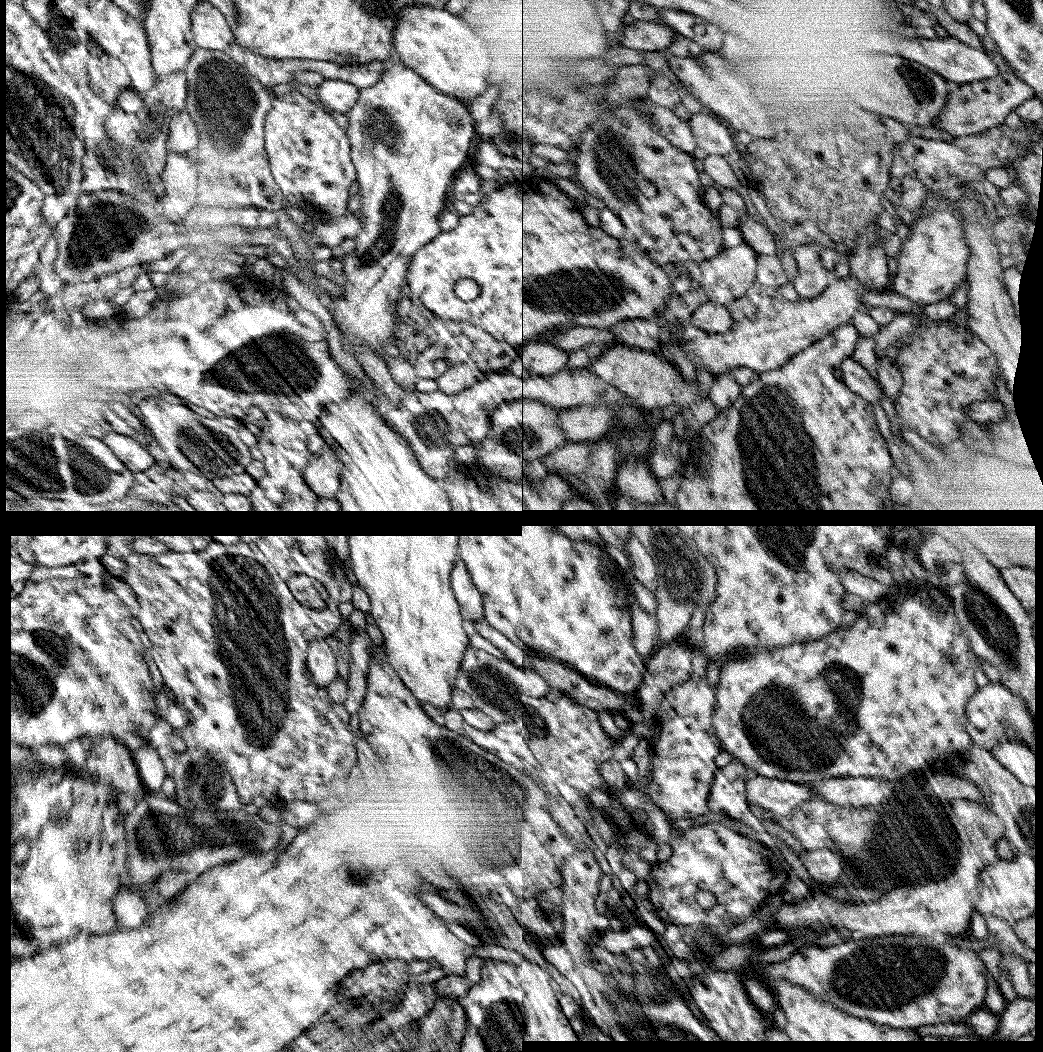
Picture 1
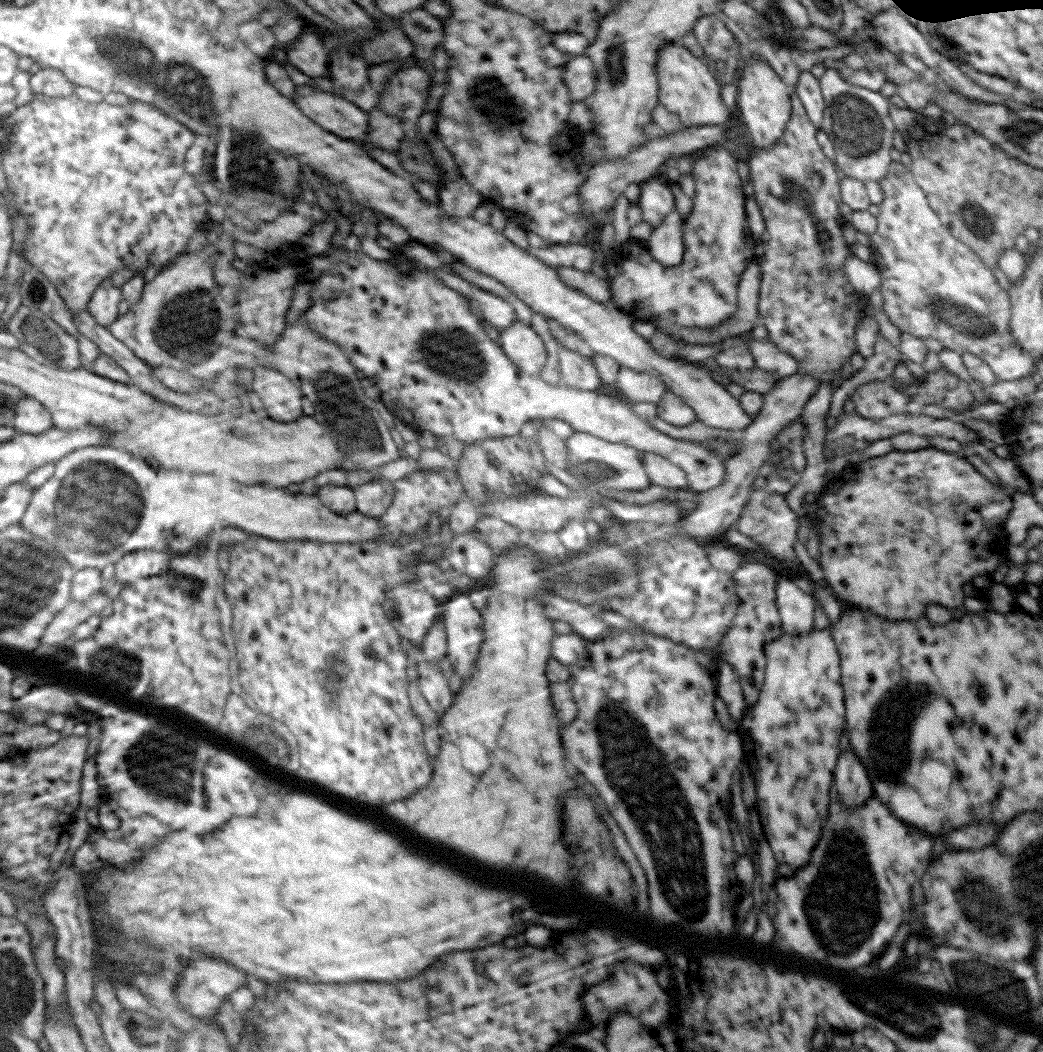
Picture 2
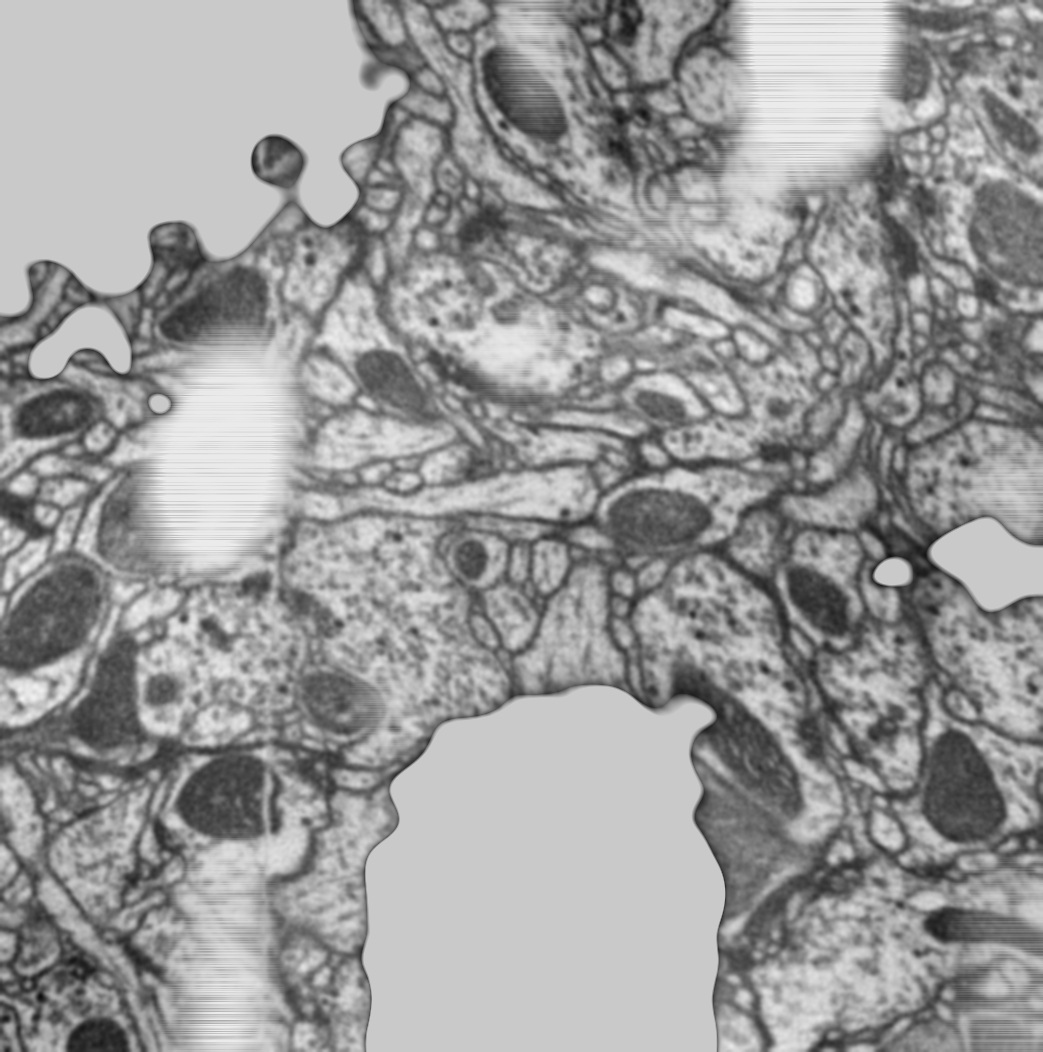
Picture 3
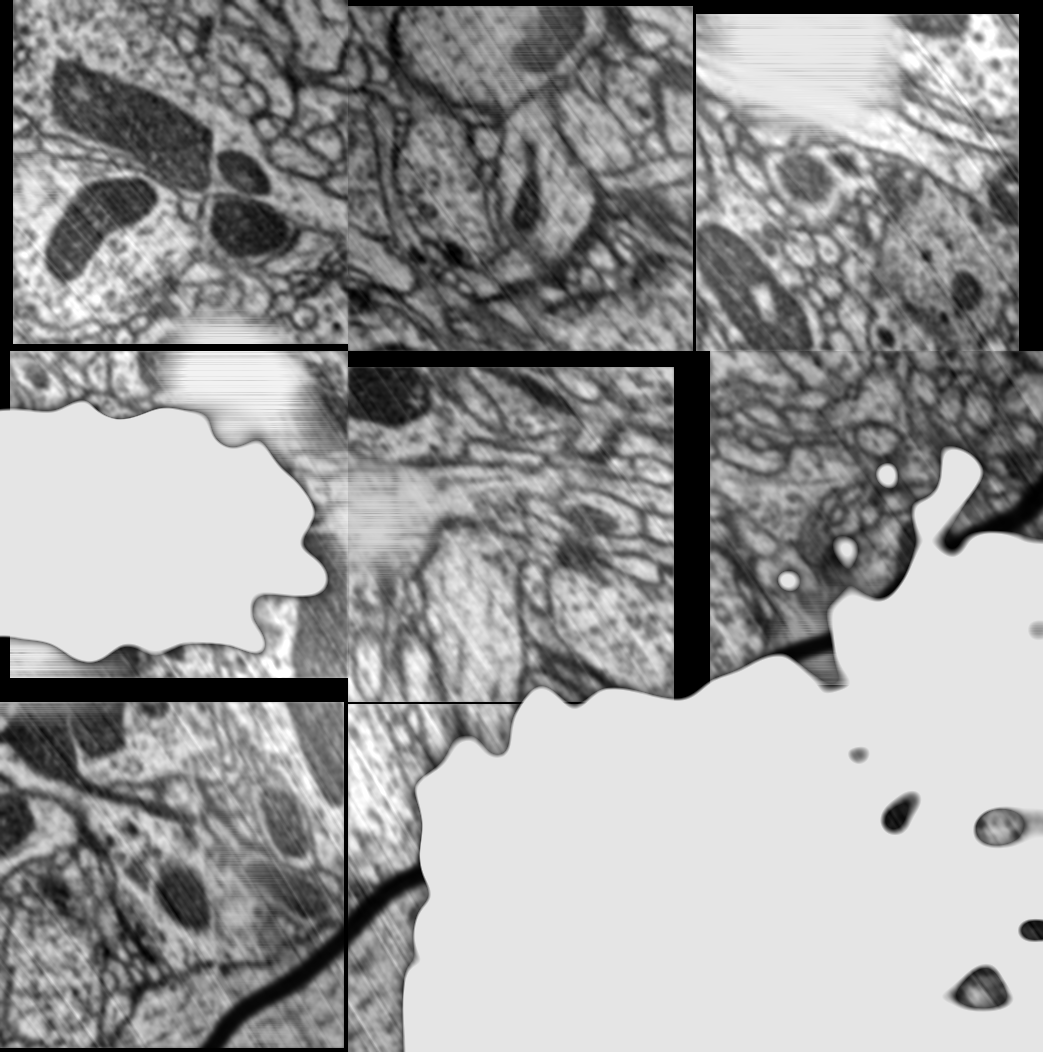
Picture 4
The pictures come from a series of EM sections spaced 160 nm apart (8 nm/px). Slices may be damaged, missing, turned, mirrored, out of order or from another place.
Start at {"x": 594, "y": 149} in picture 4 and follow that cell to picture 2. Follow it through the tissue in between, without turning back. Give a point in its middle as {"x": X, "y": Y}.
{"x": 687, "y": 85}

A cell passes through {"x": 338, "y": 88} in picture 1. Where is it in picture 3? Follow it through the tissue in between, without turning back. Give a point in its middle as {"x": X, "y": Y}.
{"x": 614, "y": 72}

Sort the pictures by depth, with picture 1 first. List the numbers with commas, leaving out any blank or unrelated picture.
1, 4, 2, 3

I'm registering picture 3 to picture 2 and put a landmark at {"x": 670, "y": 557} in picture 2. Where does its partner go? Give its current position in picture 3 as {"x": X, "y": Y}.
{"x": 752, "y": 502}

